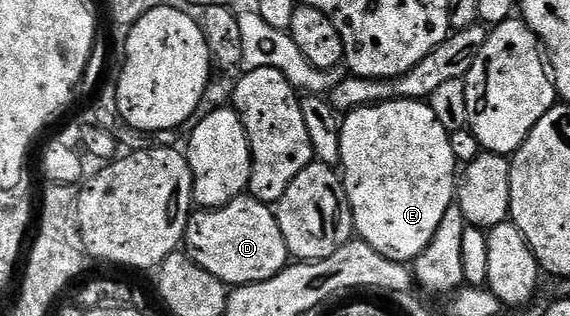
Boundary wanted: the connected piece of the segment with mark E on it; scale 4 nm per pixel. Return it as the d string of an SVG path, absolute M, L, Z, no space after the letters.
M393 99L383 103L370 104L367 107L357 107L354 111L347 112L340 129L341 159L345 193L349 199L350 208L353 211L354 230L357 236L366 244L370 245L378 253L390 260L410 263L422 255L424 249L435 236L437 226L448 208L453 206L456 197L456 186L458 180L458 164L453 156L450 132L444 129L444 125L436 119L436 113L432 112L429 102L417 99Z

